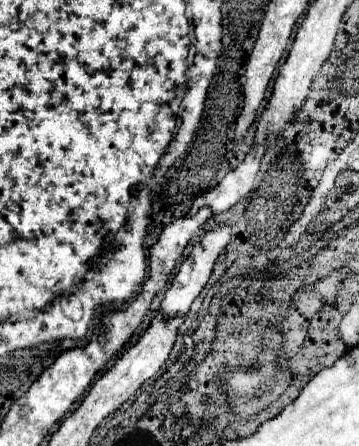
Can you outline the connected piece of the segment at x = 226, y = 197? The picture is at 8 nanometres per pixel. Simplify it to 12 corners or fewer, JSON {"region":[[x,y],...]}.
{"region":[[264,144],[252,146],[244,160],[204,196],[190,214],[212,206],[220,214],[254,190]]}

